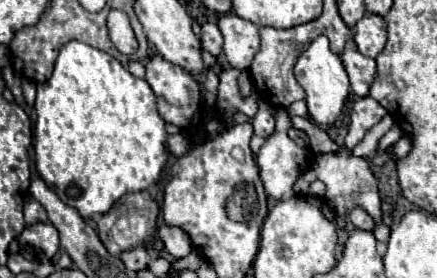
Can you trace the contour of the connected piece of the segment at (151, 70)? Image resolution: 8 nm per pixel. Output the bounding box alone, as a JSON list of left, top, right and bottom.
[145,54,201,128]

